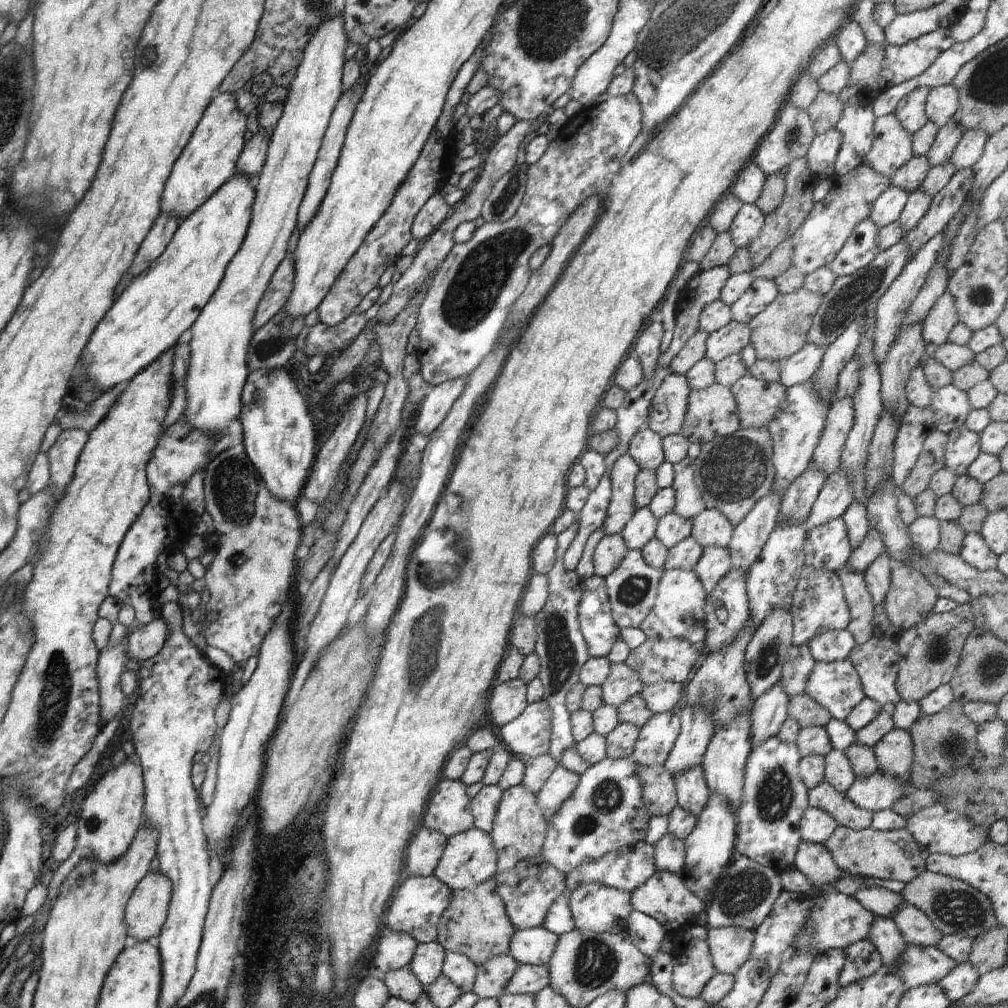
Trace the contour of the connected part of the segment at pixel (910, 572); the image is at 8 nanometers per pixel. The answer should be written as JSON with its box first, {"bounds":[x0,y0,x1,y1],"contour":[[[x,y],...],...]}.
{"bounds":[883,565,938,630],"contour":[[[893,565],[890,591],[883,603],[893,626],[906,630],[918,625],[934,613],[938,600],[937,591],[920,572],[907,565]]]}

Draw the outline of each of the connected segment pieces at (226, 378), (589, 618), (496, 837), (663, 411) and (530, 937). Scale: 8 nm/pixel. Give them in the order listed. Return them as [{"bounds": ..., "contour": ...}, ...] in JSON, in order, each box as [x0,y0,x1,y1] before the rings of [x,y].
[{"bounds":[183,15,348,434],"contour":[[[342,15],[334,19],[328,18],[320,27],[317,27],[315,34],[309,39],[295,78],[288,86],[289,96],[284,103],[282,117],[275,125],[274,134],[269,140],[264,167],[255,179],[256,198],[254,198],[252,217],[244,242],[228,264],[218,290],[212,294],[212,298],[208,300],[191,327],[190,362],[188,362],[188,370],[186,370],[186,378],[184,378],[186,409],[183,414],[184,419],[202,433],[224,434],[231,421],[239,418],[240,412],[242,412],[242,390],[250,372],[246,366],[246,352],[248,352],[250,340],[255,334],[254,324],[252,324],[254,314],[256,314],[258,302],[260,302],[262,294],[266,293],[266,288],[270,284],[274,272],[289,255],[288,242],[297,226],[297,215],[300,204],[307,194],[310,172],[314,169],[315,161],[318,159],[325,131],[331,122],[331,115],[344,94],[341,81],[348,42],[343,25]]]},{"bounds":[577,575,621,657],"contour":[[[593,575],[581,582],[582,595],[577,607],[578,623],[589,657],[606,657],[621,635],[614,623],[605,578]]]},{"bounds":[489,785,547,874],"contour":[[[521,785],[514,786],[504,791],[497,809],[496,817],[494,818],[492,829],[489,831],[490,839],[496,850],[496,855],[498,856],[496,874],[503,874],[504,872],[513,870],[514,866],[516,866],[520,860],[526,860],[526,858],[541,855],[546,834],[547,820],[540,806],[537,804],[536,795],[525,790]]]},{"bounds":[647,374,690,437],"contour":[[[668,374],[650,402],[647,426],[660,437],[679,435],[688,410],[690,392],[684,375]]]},{"bounds":[508,927,559,966],"contour":[[[542,927],[516,931],[512,936],[508,954],[519,965],[547,966],[553,958],[559,940],[552,932]]]}]

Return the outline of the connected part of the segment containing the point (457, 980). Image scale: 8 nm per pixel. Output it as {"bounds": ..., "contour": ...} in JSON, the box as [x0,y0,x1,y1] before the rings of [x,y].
{"bounds":[442,951,477,993],"contour":[[[446,951],[442,974],[462,992],[473,993],[477,966],[466,956]]]}

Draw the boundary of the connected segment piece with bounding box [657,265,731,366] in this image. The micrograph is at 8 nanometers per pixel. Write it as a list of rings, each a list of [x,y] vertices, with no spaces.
[[[727,265],[701,271],[682,290],[677,303],[677,314],[673,338],[668,351],[658,358],[658,366],[669,366],[670,362],[686,346],[686,342],[699,331],[699,317],[702,310],[720,299],[721,289],[730,278]]]

